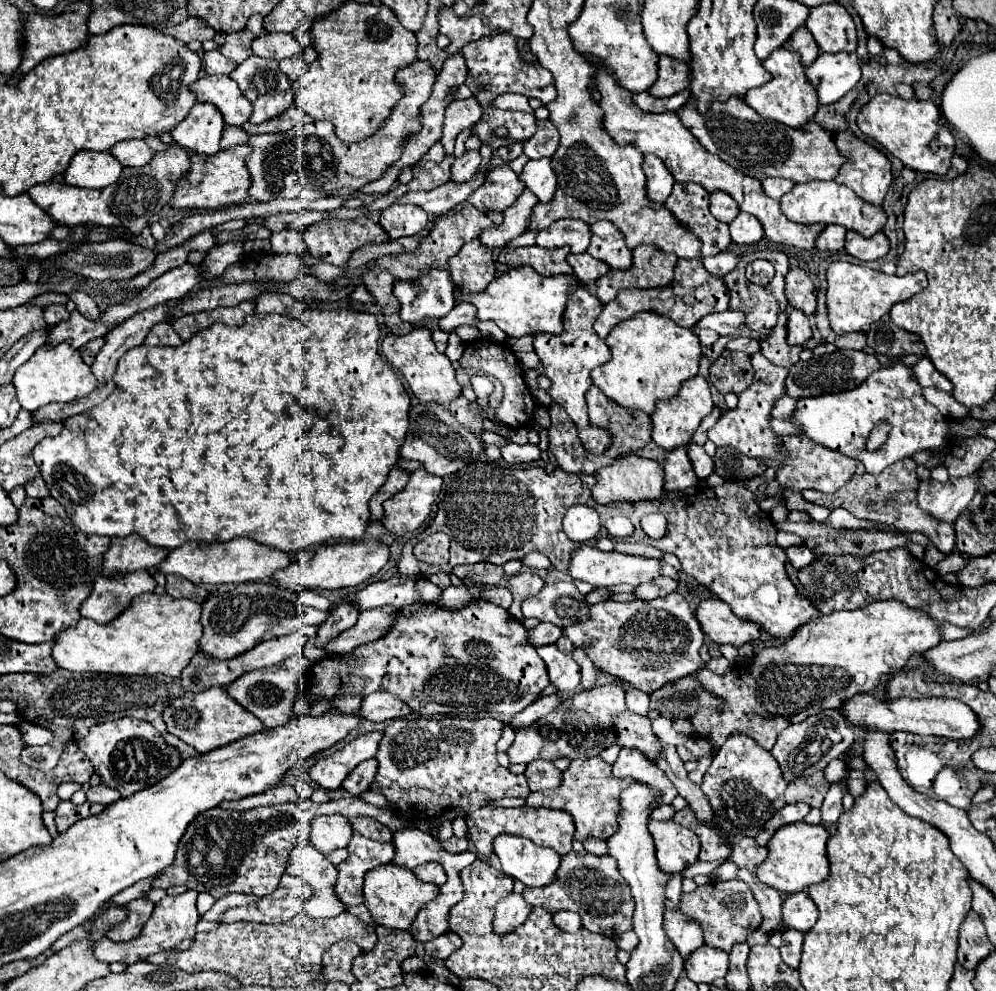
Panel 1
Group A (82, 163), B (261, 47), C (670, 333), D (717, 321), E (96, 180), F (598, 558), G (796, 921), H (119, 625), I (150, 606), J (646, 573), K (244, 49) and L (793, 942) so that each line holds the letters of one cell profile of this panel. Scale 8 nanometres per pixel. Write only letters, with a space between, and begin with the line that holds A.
A E
B
C
D
F J
G
H I
K
L

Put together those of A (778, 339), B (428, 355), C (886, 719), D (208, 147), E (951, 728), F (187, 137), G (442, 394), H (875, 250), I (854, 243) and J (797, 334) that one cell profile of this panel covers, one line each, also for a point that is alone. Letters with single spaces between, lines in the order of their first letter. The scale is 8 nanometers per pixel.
A
B G
C E
D F
H I
J

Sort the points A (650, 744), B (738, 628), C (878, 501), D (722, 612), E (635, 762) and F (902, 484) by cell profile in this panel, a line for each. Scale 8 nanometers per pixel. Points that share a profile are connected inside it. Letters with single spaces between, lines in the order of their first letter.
A
B D
C F
E

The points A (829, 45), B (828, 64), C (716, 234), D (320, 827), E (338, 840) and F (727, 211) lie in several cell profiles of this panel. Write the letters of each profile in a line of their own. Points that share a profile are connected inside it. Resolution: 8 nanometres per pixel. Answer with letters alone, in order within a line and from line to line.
A
B
C
D E
F

